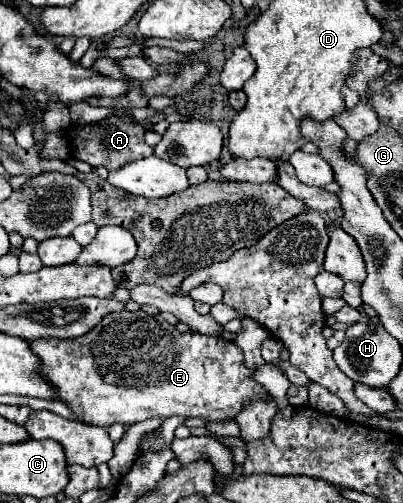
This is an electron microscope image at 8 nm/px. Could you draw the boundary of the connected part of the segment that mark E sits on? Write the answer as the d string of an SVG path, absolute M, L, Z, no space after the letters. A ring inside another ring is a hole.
M112 312L92 332L76 340L34 340L32 352L40 360L42 378L56 390L72 414L84 422L108 428L116 422L128 426L156 416L200 416L208 422L236 418L244 402L266 398L264 386L252 380L252 370L242 364L242 350L234 342L216 340L198 332L178 332L160 314L150 316L138 312Z

